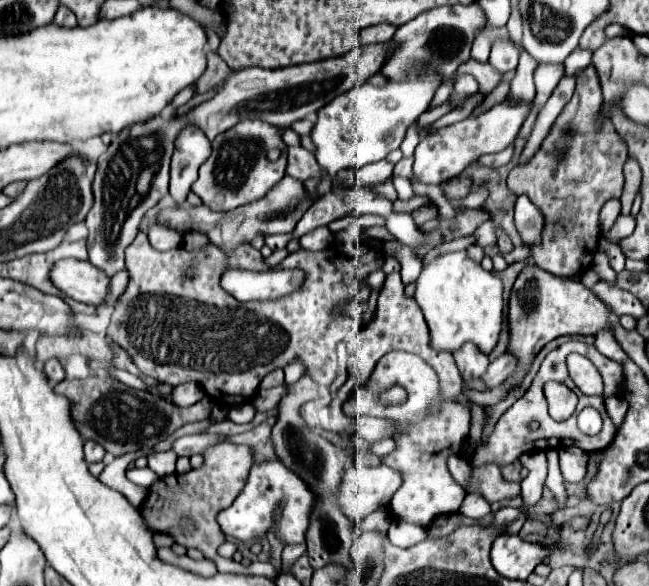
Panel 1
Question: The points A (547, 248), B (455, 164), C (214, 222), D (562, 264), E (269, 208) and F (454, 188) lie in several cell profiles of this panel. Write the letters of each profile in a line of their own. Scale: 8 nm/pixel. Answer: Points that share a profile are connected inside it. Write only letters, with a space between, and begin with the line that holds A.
A D
B
C E
F

